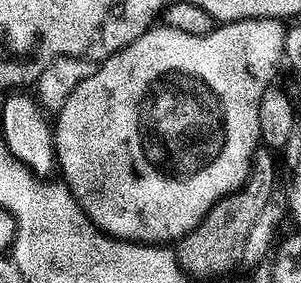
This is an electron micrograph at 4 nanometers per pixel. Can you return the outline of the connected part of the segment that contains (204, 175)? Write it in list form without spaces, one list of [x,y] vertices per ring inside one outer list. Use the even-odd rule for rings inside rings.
[[[243,18],[241,22],[226,22],[217,25],[206,36],[190,36],[190,32],[178,32],[169,26],[156,24],[126,48],[103,59],[97,65],[94,76],[78,84],[78,88],[60,105],[55,115],[54,146],[58,151],[59,165],[64,165],[63,181],[99,230],[111,238],[123,238],[126,242],[172,244],[188,235],[207,216],[216,202],[244,185],[252,171],[252,160],[261,145],[258,104],[262,104],[262,96],[277,81],[276,69],[280,62],[282,64],[285,61],[285,31],[285,23],[279,18]]]

